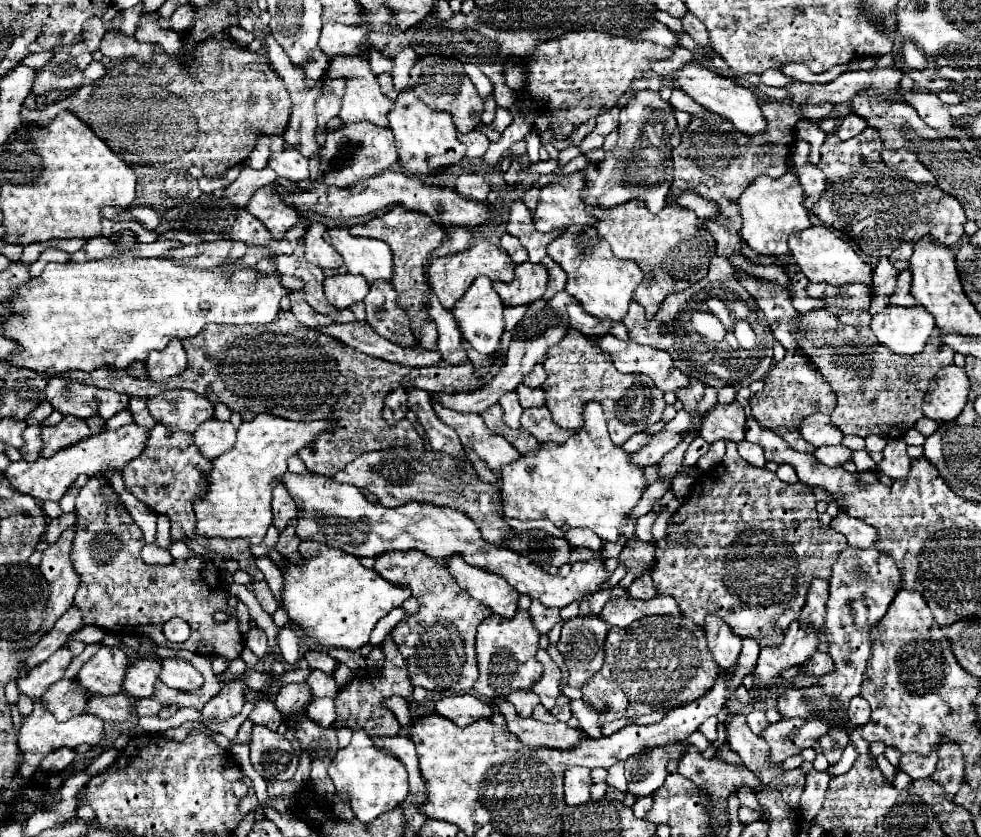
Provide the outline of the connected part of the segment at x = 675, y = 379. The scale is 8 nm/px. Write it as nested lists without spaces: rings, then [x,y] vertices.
[[[610,334],[600,338],[600,350],[610,354],[616,370],[624,374],[646,374],[662,392],[676,392],[690,384],[690,378],[674,366],[668,352],[640,346],[636,342],[622,342]]]

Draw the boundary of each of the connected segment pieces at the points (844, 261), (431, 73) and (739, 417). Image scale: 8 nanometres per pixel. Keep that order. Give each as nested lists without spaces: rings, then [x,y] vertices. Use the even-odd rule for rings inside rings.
[[[812,226],[804,232],[792,234],[788,238],[788,246],[796,264],[802,268],[802,272],[810,282],[826,282],[832,286],[840,286],[848,282],[872,284],[872,266],[862,262],[862,258],[852,250],[852,246],[846,240],[840,240],[826,226]]]
[[[422,56],[418,58],[418,62],[414,64],[414,68],[410,70],[410,78],[412,78],[412,90],[414,94],[430,108],[434,110],[442,110],[448,112],[452,116],[454,126],[466,134],[470,130],[476,128],[476,124],[480,122],[480,114],[482,114],[482,104],[480,104],[480,96],[476,92],[476,86],[472,84],[472,80],[466,74],[460,76],[452,76],[452,74],[442,74],[442,62],[448,62],[448,58],[442,56]]]
[[[738,402],[716,404],[706,414],[706,422],[702,422],[700,436],[710,444],[716,440],[740,442],[744,440],[744,422],[746,414]]]

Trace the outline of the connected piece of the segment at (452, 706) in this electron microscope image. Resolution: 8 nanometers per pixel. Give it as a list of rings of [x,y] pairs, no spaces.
[[[464,694],[464,696],[442,698],[436,704],[436,714],[450,718],[456,726],[470,726],[470,722],[476,722],[480,718],[490,718],[494,710],[486,702],[470,694]]]

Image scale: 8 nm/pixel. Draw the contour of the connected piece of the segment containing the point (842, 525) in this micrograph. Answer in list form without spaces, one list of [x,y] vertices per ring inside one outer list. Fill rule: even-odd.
[[[840,512],[832,522],[830,528],[844,534],[848,544],[854,548],[868,548],[872,546],[872,542],[876,542],[876,530],[872,526],[868,526],[862,520],[856,520],[844,512]]]

